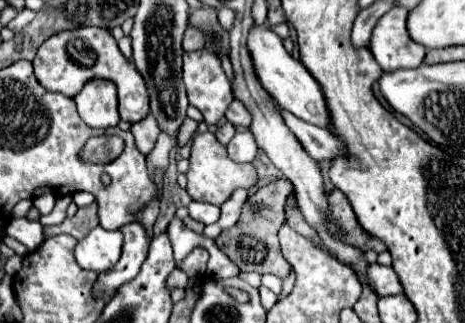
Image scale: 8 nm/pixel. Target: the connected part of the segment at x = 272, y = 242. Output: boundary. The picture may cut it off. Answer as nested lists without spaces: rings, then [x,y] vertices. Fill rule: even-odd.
[[[287,179],[271,181],[263,187],[259,187],[253,195],[247,197],[239,223],[231,229],[221,231],[217,237],[217,247],[241,269],[241,271],[257,271],[257,273],[273,273],[279,279],[285,279],[291,273],[291,265],[285,261],[279,249],[277,231],[283,225],[285,219],[285,199],[293,191],[291,183]]]

